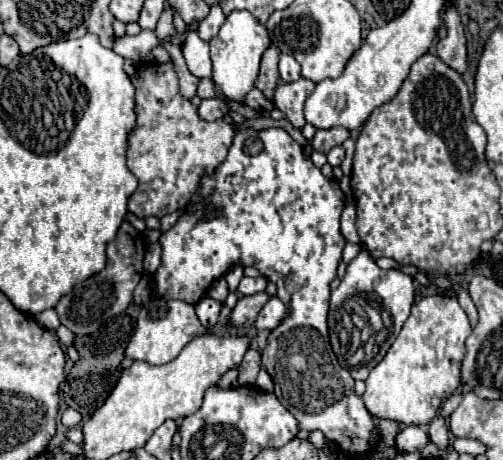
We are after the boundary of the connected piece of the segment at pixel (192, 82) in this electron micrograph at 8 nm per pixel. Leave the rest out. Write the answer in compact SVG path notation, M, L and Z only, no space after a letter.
M162 41L162 45L168 49L168 53L172 55L172 63L174 63L174 69L178 73L178 79L180 79L180 95L186 97L186 99L192 99L196 97L196 87L198 87L198 77L194 77L186 63L184 63L184 57L182 57L182 49L178 45L170 45L168 41Z

